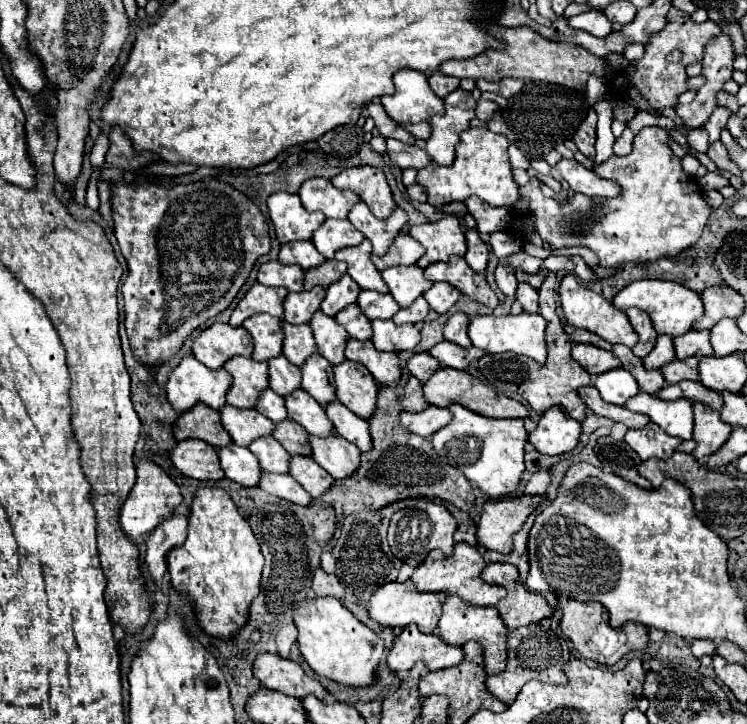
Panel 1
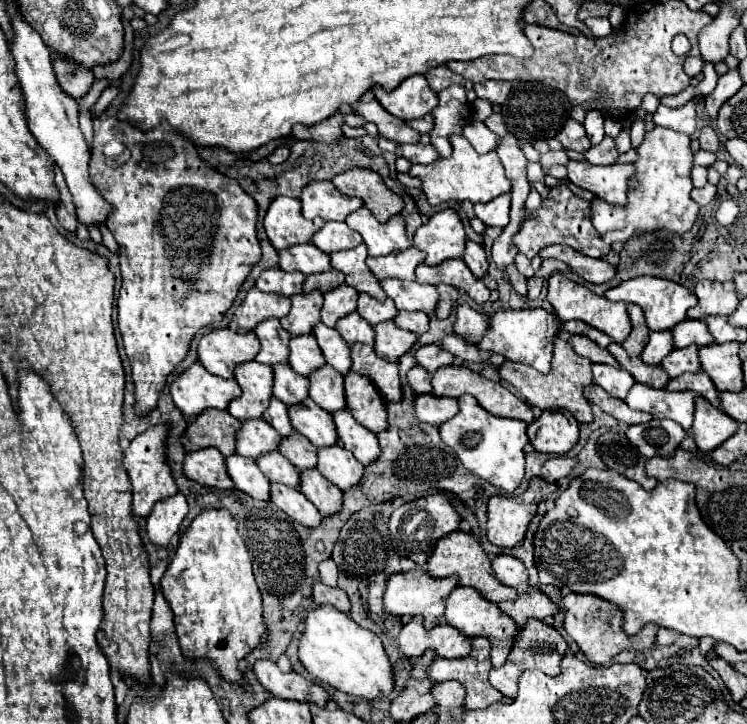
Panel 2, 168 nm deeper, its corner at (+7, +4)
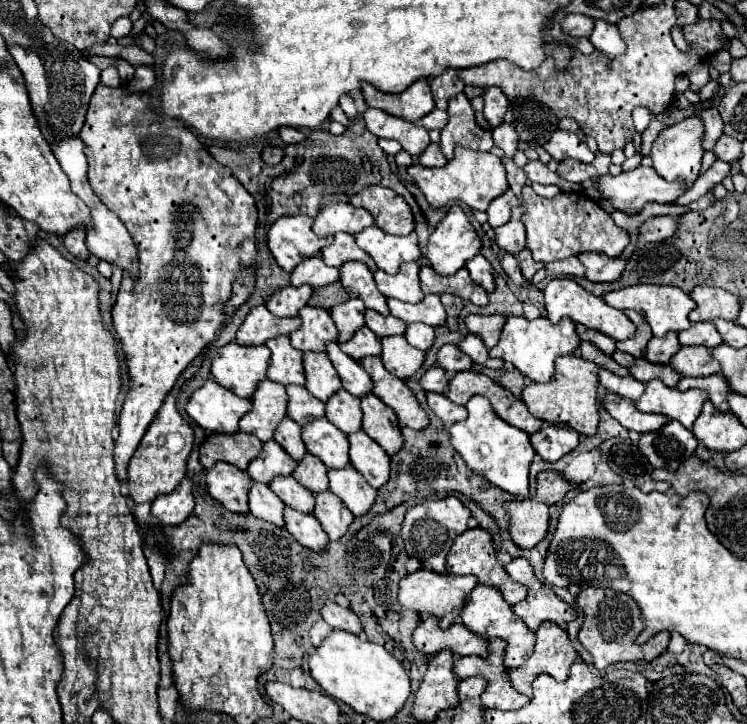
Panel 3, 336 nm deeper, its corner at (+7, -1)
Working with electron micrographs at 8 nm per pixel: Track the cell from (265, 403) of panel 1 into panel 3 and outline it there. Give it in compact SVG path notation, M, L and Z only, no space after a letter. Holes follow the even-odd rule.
M285 417L279 427L275 429L275 437L273 437L295 461L299 461L307 449L305 449L305 443L301 441L301 425L297 425L293 419Z

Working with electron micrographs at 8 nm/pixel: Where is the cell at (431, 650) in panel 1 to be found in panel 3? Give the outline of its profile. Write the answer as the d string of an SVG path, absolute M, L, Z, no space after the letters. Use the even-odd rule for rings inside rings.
M427 617L423 619L417 629L413 631L413 645L423 655L435 655L441 649L453 651L453 655L465 657L465 655L485 655L487 641L483 641L479 635L473 635L467 631L461 623L453 623L447 629L437 627L439 619Z

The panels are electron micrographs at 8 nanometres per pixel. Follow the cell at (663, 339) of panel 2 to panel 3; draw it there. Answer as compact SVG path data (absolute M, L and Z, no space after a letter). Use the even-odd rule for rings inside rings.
M669 333L665 335L663 339L659 337L653 337L647 345L647 353L645 353L645 359L649 363L659 363L659 365L667 365L669 359L681 349L679 345L679 339L677 339L677 333Z

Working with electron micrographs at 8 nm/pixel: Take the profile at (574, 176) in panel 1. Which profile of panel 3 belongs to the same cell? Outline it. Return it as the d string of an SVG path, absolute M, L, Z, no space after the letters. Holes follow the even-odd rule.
M635 167L631 171L623 171L619 175L599 175L599 177L593 177L593 183L595 183L595 189L599 191L599 195L603 199L607 199L617 211L633 217L637 213L641 213L641 209L647 205L647 203L673 203L679 195L681 195L681 183L665 183L665 179L661 179L653 167Z

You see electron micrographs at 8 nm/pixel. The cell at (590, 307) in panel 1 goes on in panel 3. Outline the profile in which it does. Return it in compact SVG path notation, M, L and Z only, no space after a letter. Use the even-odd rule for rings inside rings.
M559 277L559 279L549 281L549 285L545 287L543 293L545 293L547 319L551 323L559 323L563 317L569 317L573 323L581 323L589 329L601 331L601 333L613 337L615 341L625 341L625 339L633 337L633 333L635 333L635 325L631 323L631 319L623 311L609 307L601 297L595 297L593 293L585 291L581 285L577 285L575 281L567 279L567 277Z

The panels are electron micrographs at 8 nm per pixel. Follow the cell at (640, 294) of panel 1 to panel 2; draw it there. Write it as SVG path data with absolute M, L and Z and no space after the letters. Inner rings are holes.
M639 276L639 278L627 280L627 282L611 288L611 290L607 290L605 298L613 300L613 302L621 300L625 304L629 304L629 302L639 304L645 312L645 320L647 320L649 330L671 330L673 326L683 322L687 318L687 310L697 304L697 296L689 288L685 288L677 282L653 278L653 276Z

